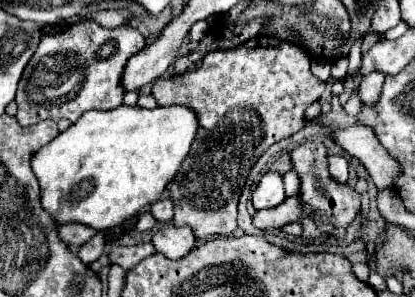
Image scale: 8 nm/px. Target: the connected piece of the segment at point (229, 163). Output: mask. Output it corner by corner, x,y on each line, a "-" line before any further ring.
255,36
251,40
247,40
245,44
237,46
237,48
231,48
231,50
215,50
215,52
209,52
205,58
203,58
203,64
195,70
189,70
181,76
171,76
167,80
159,80
155,82
153,86
153,96
157,100
159,106
173,106
173,104
183,104
183,106
191,106
197,116
199,116
199,130
197,130
197,140
193,142
193,148
185,160
185,164
181,166
181,172
177,174
177,180
173,180
173,184
169,184
169,192
171,192
171,200
175,204
175,218
173,218
173,224
183,224
183,226
189,226
193,228
193,234
197,236
197,240
201,238
209,238
209,236
231,236
235,232
235,224
237,224
237,196
227,196
227,194
233,194
233,192
225,192
223,194
223,184
235,184
235,180
243,180
245,174
251,172
251,168
255,166
255,162
261,158
261,154
275,142
283,140
283,138
289,138
293,134
297,134
303,126
305,126
305,110
309,104
313,104
315,100
321,98
323,90
325,90
325,82
317,80
311,70
309,70
309,64
311,64
311,56
301,52
301,48
293,48
293,44
285,44
283,40
273,40
269,36

